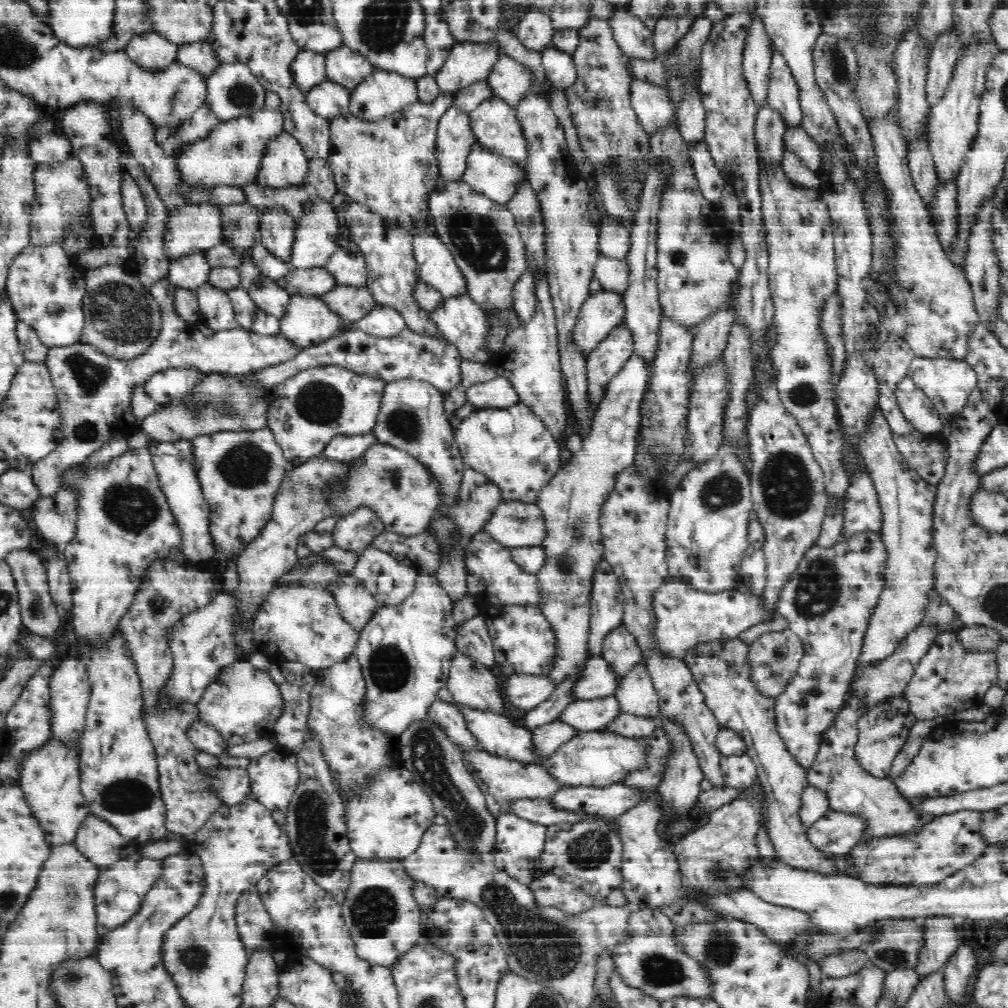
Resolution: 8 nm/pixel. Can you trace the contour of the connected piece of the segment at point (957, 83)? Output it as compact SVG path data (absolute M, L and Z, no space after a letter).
M994 42L972 50L968 56L960 57L954 68L945 96L940 98L941 102L929 111L929 117L927 118L928 146L938 179L944 181L944 183L957 180L958 172L964 164L966 150L972 148L972 142L976 138L980 119L980 98L986 91L988 63L992 62L992 56L996 52L1000 52L1000 48Z

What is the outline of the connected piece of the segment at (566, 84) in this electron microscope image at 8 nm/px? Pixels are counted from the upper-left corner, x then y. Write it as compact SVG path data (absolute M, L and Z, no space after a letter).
M553 46L543 50L541 55L546 77L550 79L550 83L554 87L566 90L574 85L578 74L574 67L572 55Z

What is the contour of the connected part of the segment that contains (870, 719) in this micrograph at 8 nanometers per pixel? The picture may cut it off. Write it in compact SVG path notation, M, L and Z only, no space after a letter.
M903 694L891 698L884 704L874 705L857 720L859 736L855 746L855 760L872 777L889 780L889 770L894 758L906 744L906 738L917 718L909 711L909 705Z

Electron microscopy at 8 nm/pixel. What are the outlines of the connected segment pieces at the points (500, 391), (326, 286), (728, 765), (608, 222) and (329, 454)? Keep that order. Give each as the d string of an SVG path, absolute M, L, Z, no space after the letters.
M499 375L490 382L467 385L465 388L467 404L476 409L508 408L519 402L515 388L508 382L509 378Z
M323 266L313 269L292 269L283 278L283 285L291 297L321 297L336 288L334 278Z
M747 753L720 758L722 774L727 786L736 790L748 789L757 780L757 766Z
M605 214L598 229L600 254L625 259L631 247L629 228Z
M373 432L364 436L334 436L323 450L323 457L332 462L354 462L361 457L369 446L376 443Z

